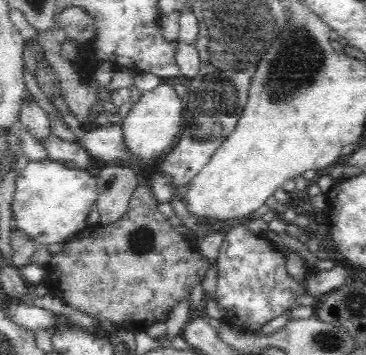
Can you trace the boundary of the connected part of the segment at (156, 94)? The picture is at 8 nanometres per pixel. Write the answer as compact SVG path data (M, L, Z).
M160 83L151 90L141 92L139 101L131 106L122 121L125 145L133 157L132 162L149 163L151 159L157 159L171 150L184 122L183 99L177 96L172 85Z

